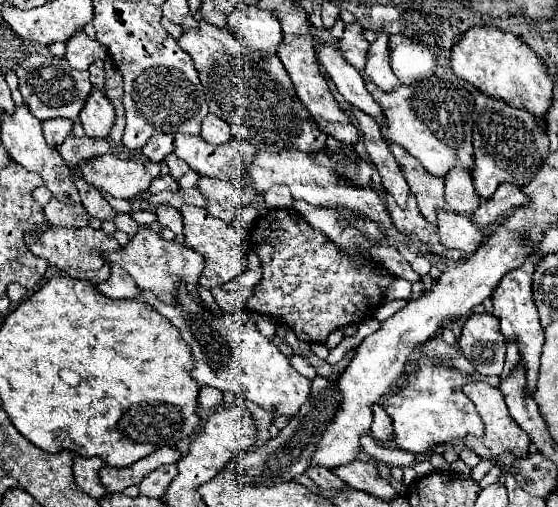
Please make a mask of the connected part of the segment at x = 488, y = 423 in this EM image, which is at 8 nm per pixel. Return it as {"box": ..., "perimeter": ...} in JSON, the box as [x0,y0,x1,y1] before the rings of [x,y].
{"box":[463,381,531,459],"perimeter":[[[483,381],[467,385],[467,387],[463,387],[463,391],[465,391],[465,395],[475,403],[475,407],[477,407],[477,411],[479,411],[483,423],[485,423],[485,435],[483,435],[483,437],[467,437],[465,445],[467,445],[475,455],[479,455],[481,459],[487,459],[487,457],[491,457],[491,455],[501,455],[501,453],[505,453],[505,451],[509,451],[509,453],[513,453],[513,455],[517,455],[517,457],[527,457],[527,455],[529,455],[529,443],[531,443],[531,441],[529,441],[527,433],[525,433],[525,431],[513,421],[513,417],[509,415],[507,405],[505,405],[505,401],[503,401],[503,393],[501,393],[497,387],[489,385],[489,383],[483,383]]]}

